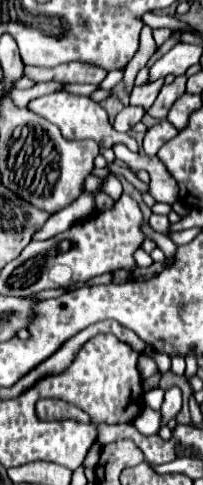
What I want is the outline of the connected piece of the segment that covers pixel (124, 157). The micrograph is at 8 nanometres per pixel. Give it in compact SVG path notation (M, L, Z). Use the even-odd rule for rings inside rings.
M115 144L113 152L115 152L115 158L125 162L131 170L135 170L135 172L147 170L150 175L149 194L157 202L173 204L177 200L177 184L175 184L173 176L167 172L167 168L161 166L161 162L157 158L133 154L125 144Z

